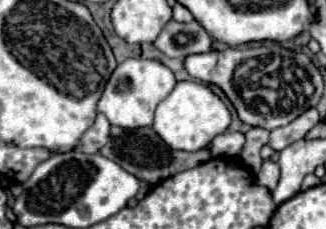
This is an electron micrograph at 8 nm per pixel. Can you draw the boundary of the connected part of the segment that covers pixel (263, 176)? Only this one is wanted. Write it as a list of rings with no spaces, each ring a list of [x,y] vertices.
[[[266,160],[262,164],[262,170],[256,174],[256,184],[268,188],[268,192],[272,194],[272,188],[276,188],[276,184],[278,184],[278,176],[280,176],[278,164],[272,160]]]

